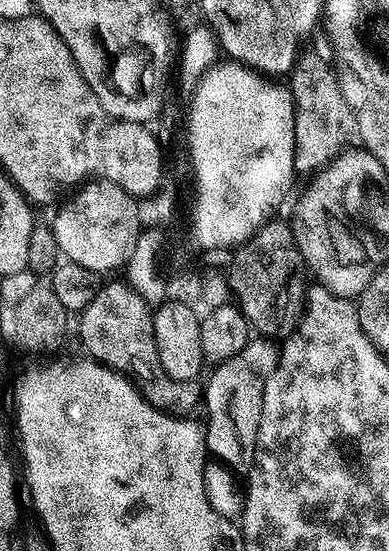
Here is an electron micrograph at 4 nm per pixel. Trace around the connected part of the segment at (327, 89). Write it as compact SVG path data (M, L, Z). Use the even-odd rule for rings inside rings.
M318 55L299 58L289 76L288 90L294 101L294 169L300 175L314 175L325 170L349 145L359 142L359 125L344 101L337 72Z

